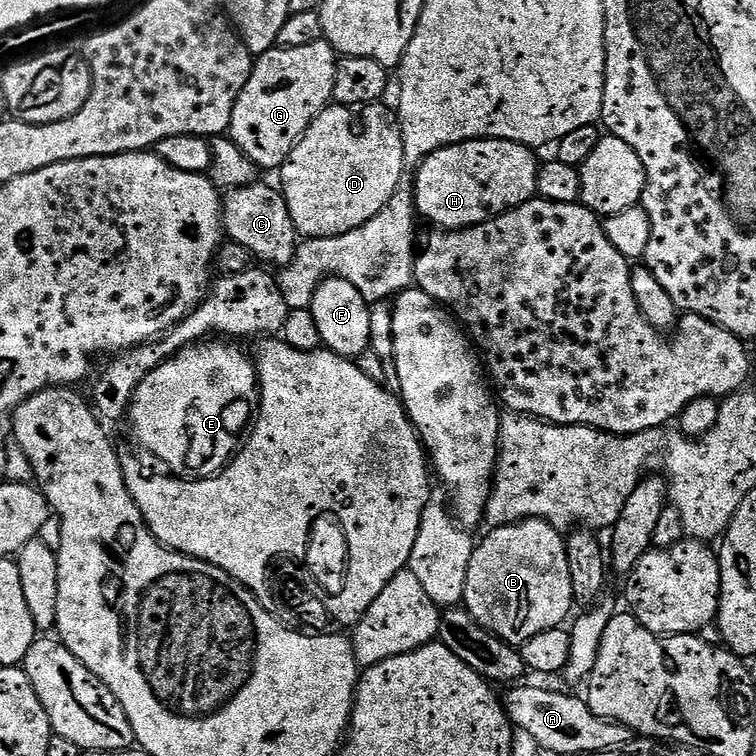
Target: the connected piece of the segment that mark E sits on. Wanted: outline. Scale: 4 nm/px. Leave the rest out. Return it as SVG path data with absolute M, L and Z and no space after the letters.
M224 342L228 344L196 344L193 348L187 346L181 347L176 355L159 364L154 371L143 380L138 386L138 390L132 396L130 405L130 421L132 420L132 432L136 435L136 440L152 456L168 464L177 477L185 479L207 479L221 472L228 464L229 460L236 455L242 444L242 437L249 431L254 417L258 412L260 403L260 382L256 378L256 366L251 355L248 356L240 348L235 348L235 343Z

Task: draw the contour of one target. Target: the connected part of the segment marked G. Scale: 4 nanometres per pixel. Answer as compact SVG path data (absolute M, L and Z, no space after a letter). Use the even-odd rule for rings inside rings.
M325 39L293 48L277 46L258 57L249 81L236 99L230 129L230 139L255 162L257 169L279 170L310 122L333 103L337 63L338 54Z

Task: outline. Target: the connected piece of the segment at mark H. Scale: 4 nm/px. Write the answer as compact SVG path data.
M467 140L440 148L414 172L416 210L440 230L472 228L517 208L537 195L537 153L509 140Z

